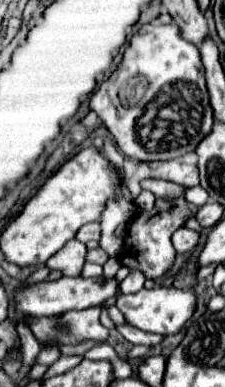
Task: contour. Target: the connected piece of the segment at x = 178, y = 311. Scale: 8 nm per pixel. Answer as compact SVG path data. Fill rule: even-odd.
M154 287L150 291L142 289L134 295L120 295L116 301L116 307L124 313L126 323L132 327L138 327L148 333L158 333L158 335L174 335L192 317L196 309L196 295L194 291L184 291L174 287Z

